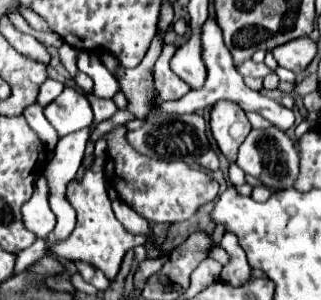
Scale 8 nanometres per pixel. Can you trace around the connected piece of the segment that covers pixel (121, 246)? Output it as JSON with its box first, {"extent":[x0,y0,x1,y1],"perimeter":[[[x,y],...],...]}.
{"extent":[49,156,145,280],"perimeter":[[[89,156],[85,160],[85,178],[83,178],[83,182],[71,180],[67,184],[67,194],[65,196],[67,196],[69,204],[77,212],[75,230],[73,230],[73,234],[69,234],[69,238],[65,238],[61,242],[55,242],[49,250],[55,256],[63,258],[63,260],[91,264],[91,266],[103,270],[103,274],[109,280],[115,280],[115,276],[119,274],[119,268],[121,268],[121,262],[123,262],[127,250],[133,248],[133,246],[145,244],[145,238],[129,234],[123,228],[123,224],[115,218],[113,208],[111,208],[111,200],[107,196],[107,178],[105,178],[103,172],[91,172],[89,170],[91,160],[93,160],[93,156]]]}

